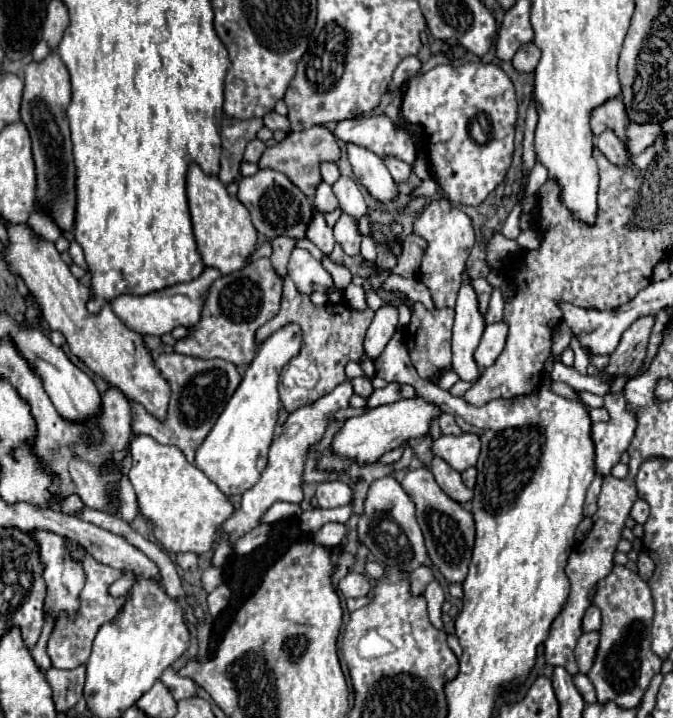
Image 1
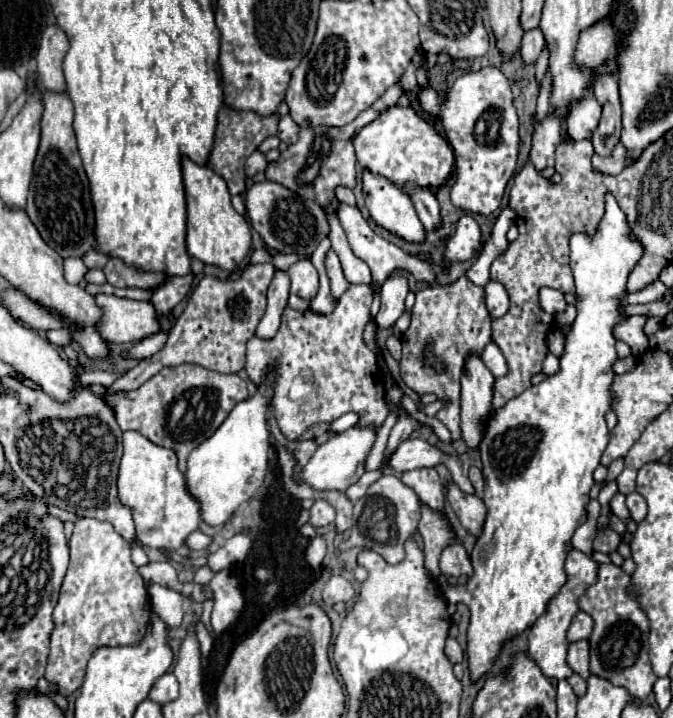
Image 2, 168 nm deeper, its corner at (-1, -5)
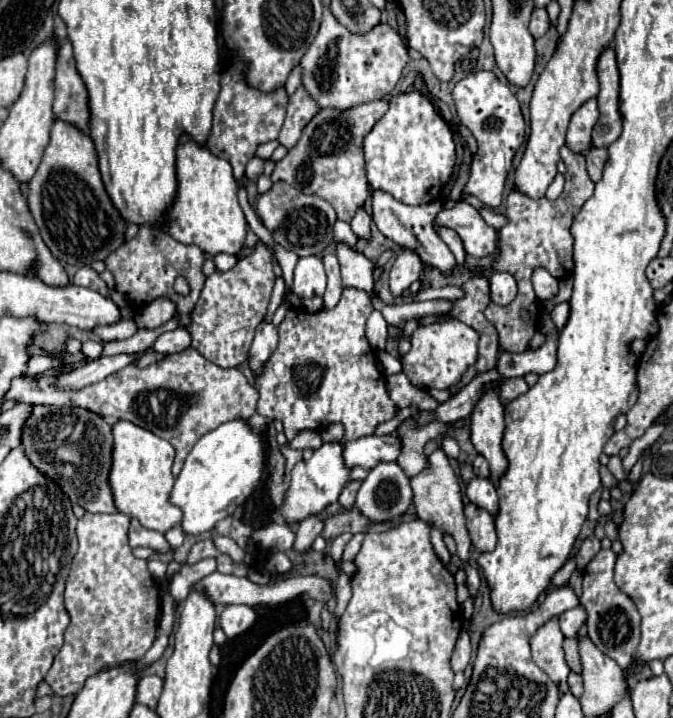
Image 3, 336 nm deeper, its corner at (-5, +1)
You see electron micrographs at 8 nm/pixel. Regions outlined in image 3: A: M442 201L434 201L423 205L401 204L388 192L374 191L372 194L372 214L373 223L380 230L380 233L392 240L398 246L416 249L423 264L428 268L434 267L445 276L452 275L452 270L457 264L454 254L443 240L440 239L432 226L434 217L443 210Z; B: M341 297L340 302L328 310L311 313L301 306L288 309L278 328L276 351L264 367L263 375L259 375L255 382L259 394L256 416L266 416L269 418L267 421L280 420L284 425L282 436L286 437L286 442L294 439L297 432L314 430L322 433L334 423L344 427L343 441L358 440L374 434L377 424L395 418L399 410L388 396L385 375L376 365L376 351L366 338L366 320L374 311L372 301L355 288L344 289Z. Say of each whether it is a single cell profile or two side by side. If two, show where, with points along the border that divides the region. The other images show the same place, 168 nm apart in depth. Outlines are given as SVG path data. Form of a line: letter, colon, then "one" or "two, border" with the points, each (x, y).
A: one
B: one

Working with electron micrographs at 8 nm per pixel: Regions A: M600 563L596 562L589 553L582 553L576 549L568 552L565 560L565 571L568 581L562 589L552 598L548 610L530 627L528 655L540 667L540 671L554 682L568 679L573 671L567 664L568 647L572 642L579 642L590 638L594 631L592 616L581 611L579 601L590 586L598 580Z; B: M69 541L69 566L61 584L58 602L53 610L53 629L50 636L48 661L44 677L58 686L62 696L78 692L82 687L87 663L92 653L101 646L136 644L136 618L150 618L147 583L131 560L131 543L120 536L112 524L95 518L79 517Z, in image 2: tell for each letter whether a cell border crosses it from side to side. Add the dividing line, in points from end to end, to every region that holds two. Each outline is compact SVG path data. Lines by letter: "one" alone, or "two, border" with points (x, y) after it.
A: two, border (581, 611), (571, 620), (571, 624), (567, 628), (566, 638), (570, 643)
B: one

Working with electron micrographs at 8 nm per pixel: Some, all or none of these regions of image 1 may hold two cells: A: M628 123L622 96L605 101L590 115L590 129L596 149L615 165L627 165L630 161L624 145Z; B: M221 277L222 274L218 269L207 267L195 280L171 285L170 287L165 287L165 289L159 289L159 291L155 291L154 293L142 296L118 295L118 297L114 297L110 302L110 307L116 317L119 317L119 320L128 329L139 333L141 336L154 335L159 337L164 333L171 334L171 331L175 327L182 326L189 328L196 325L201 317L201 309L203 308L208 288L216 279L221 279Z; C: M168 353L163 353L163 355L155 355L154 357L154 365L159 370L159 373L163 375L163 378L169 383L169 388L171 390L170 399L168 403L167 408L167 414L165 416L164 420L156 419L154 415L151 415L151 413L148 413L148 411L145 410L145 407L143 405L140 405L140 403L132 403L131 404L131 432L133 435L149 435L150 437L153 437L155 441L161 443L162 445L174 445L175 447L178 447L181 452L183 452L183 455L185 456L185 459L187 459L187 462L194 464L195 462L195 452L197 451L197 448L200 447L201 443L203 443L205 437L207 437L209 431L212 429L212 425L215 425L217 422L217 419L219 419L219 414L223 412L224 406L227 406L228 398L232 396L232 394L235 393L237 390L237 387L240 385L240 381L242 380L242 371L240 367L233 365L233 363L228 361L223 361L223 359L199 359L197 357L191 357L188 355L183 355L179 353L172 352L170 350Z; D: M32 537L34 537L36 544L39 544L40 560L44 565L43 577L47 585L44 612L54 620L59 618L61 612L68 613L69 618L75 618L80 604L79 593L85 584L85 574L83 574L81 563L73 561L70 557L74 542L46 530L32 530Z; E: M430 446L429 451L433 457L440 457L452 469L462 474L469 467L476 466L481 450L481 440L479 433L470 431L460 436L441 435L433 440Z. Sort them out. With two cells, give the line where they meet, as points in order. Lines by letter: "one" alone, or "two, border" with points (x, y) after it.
A: two, border (593, 139), (605, 128), (609, 128), (616, 136), (623, 140)
B: one
C: one
D: one
E: one

